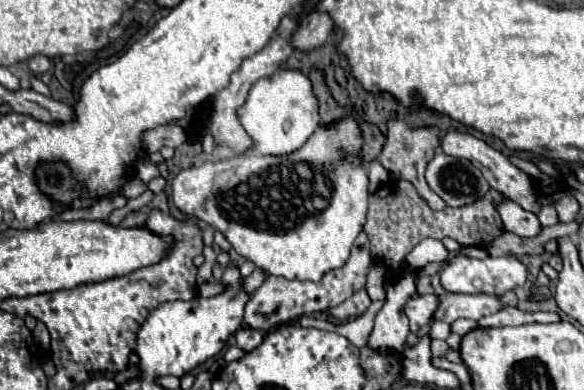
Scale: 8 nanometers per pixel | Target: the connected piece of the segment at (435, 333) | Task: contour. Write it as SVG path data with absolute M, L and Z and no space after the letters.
M433 321L431 329L429 329L429 337L431 339L447 339L449 337L449 325L443 321Z

